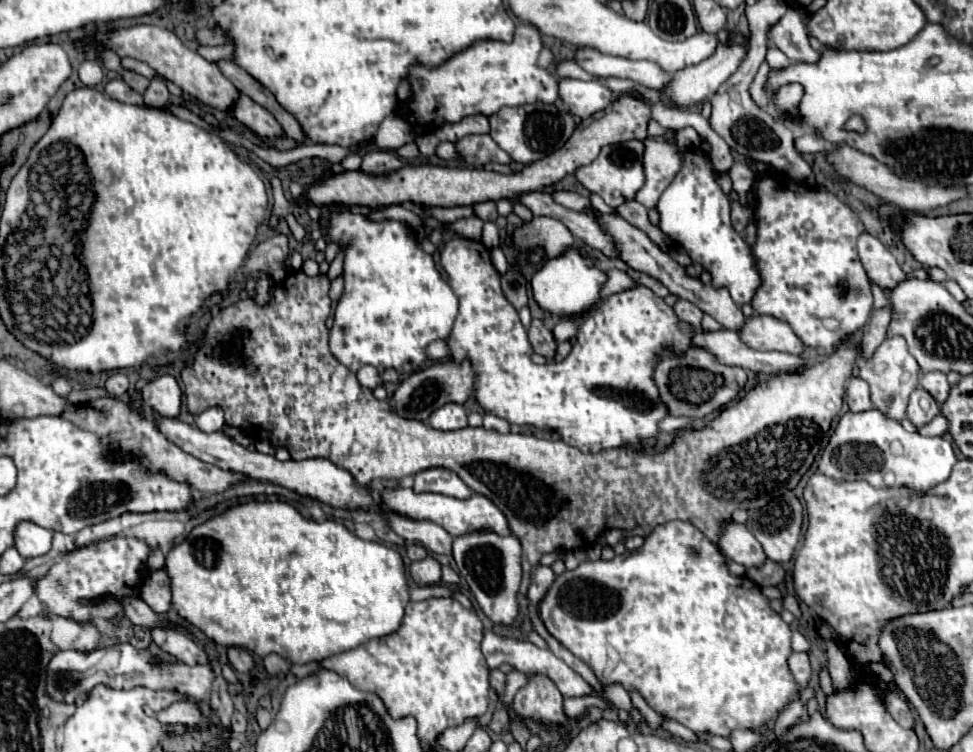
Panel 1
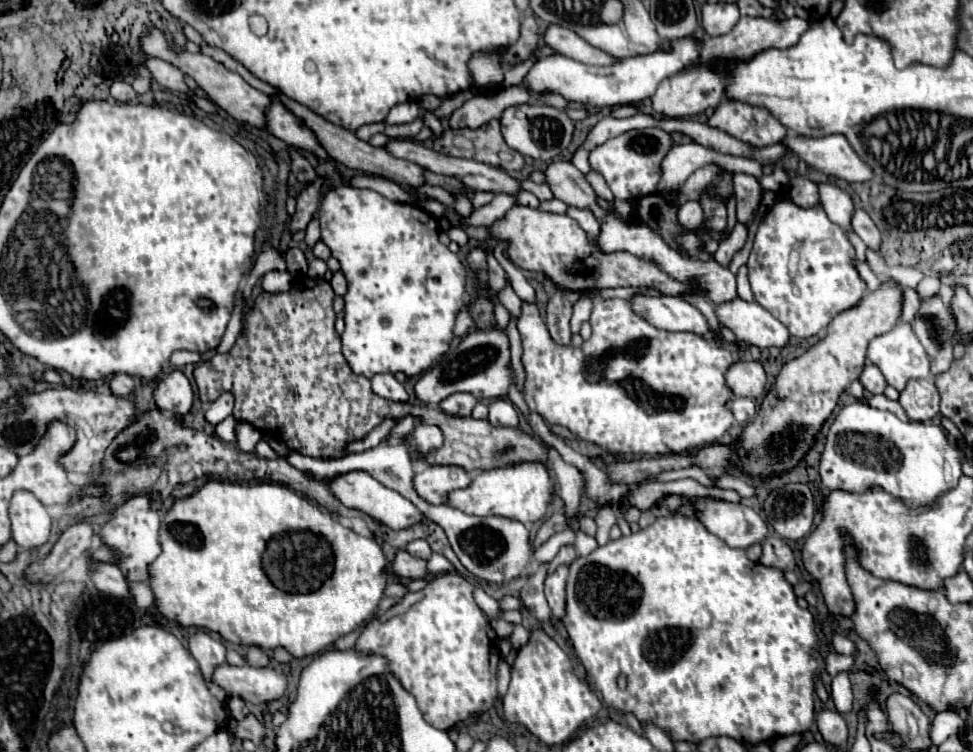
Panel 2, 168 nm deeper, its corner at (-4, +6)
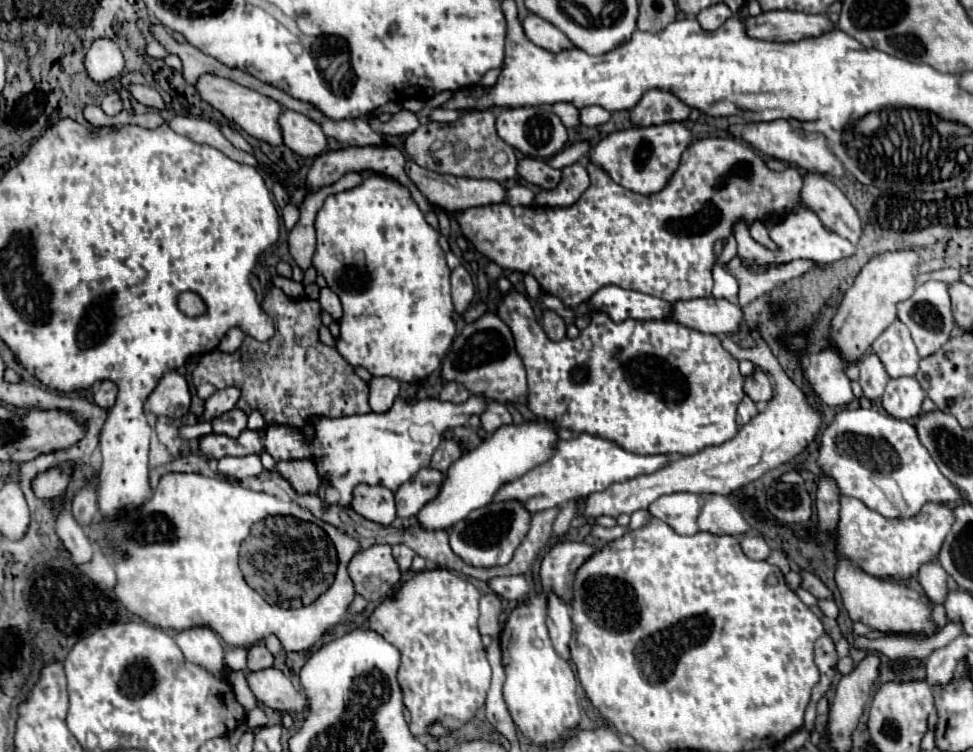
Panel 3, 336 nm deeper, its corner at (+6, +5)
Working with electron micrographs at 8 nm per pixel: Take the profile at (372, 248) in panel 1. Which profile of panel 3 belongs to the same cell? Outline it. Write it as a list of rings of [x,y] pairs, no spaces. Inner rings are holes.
[[[368,177],[364,179],[364,183],[360,183],[358,187],[350,189],[350,191],[342,191],[342,193],[334,193],[330,195],[322,209],[316,213],[316,251],[314,251],[314,259],[312,259],[312,265],[316,267],[318,273],[322,273],[322,277],[326,279],[328,283],[328,289],[332,289],[338,297],[340,297],[340,303],[342,303],[342,309],[344,309],[344,317],[340,321],[340,339],[336,343],[336,349],[338,353],[352,365],[352,367],[364,367],[368,369],[374,377],[380,377],[380,375],[388,375],[388,377],[394,377],[398,381],[414,381],[414,379],[422,379],[422,377],[428,377],[430,373],[434,373],[444,355],[448,353],[452,341],[454,341],[454,335],[456,335],[456,325],[452,321],[452,311],[454,311],[454,305],[452,305],[452,297],[450,297],[450,269],[446,265],[446,259],[444,259],[444,251],[440,249],[438,245],[438,229],[434,229],[432,225],[426,223],[424,219],[424,213],[418,209],[418,205],[414,203],[410,191],[400,185],[400,183],[390,183],[390,181],[384,181],[380,177]]]

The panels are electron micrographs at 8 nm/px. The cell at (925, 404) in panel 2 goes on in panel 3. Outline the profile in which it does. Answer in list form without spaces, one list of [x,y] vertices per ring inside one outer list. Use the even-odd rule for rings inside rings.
[[[916,377],[890,379],[882,395],[882,407],[896,419],[914,419],[920,413],[924,391]]]

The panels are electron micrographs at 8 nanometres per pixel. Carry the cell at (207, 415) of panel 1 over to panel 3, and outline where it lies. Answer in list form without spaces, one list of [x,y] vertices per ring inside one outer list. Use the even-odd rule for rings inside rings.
[[[228,387],[228,389],[220,389],[216,391],[212,397],[206,399],[206,405],[204,405],[204,417],[210,421],[230,409],[236,407],[236,401],[240,399],[240,389],[236,387]]]

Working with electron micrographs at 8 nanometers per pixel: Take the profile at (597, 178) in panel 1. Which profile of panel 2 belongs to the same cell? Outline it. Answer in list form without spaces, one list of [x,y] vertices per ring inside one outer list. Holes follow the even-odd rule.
[[[660,128],[630,130],[594,148],[594,152],[590,152],[590,168],[604,176],[608,188],[616,198],[638,200],[656,190],[656,184],[660,180],[660,162],[670,150],[670,146],[672,146],[672,136]]]

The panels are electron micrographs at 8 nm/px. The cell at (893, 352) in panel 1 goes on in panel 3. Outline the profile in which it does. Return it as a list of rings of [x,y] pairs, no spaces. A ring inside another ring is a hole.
[[[894,319],[890,327],[872,343],[872,351],[882,359],[890,377],[914,375],[918,371],[920,355],[908,327],[900,319]]]

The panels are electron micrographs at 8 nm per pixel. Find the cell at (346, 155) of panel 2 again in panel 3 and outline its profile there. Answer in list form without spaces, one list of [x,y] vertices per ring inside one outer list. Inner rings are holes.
[[[412,159],[406,161],[406,173],[418,185],[418,189],[430,203],[436,203],[448,211],[464,211],[464,209],[478,207],[478,205],[496,205],[506,199],[506,189],[498,181],[480,181],[480,179],[440,175],[440,173],[434,173],[434,171],[428,171],[416,165]]]

